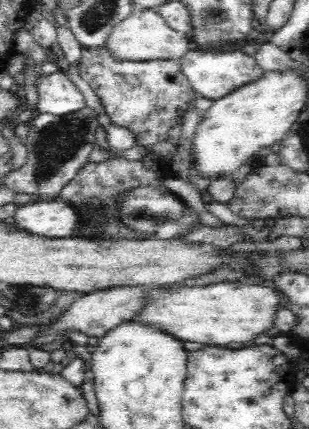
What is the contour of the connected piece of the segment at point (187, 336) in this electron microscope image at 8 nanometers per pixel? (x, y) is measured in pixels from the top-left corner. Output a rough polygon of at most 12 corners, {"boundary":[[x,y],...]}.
{"boundary":[[264,282],[151,291],[137,321],[191,346],[267,333],[286,303]]}

